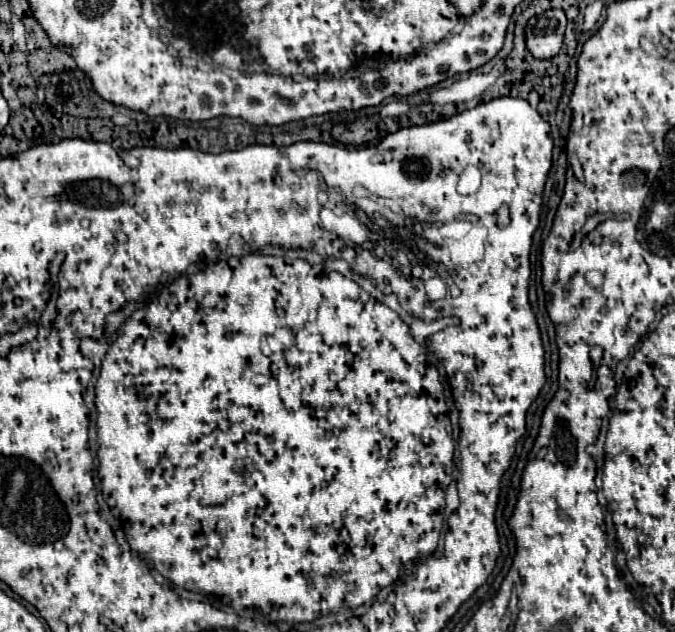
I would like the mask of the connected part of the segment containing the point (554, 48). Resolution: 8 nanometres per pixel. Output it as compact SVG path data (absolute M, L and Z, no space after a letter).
M547 10L535 16L535 20L525 26L527 50L539 60L553 58L561 50L565 24L567 18L563 10Z

